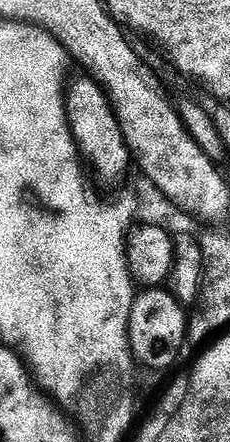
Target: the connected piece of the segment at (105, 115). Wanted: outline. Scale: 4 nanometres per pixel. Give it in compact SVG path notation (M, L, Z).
M83 73L80 79L66 84L65 106L71 136L74 137L86 162L90 166L92 163L97 170L104 171L109 178L117 178L130 163L133 163L133 156L106 88L90 74Z

